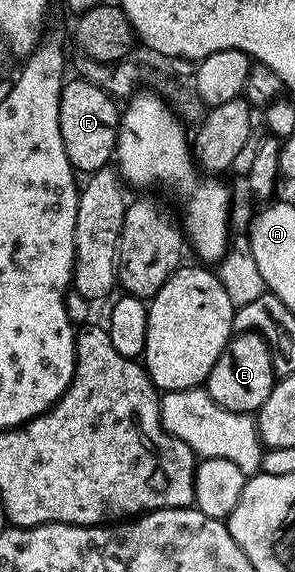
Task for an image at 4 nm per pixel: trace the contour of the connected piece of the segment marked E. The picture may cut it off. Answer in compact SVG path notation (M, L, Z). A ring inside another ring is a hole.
M235 334L221 352L217 364L213 364L205 389L217 404L221 404L221 408L254 415L263 407L265 400L269 400L269 392L276 381L271 353L263 337L260 334Z

